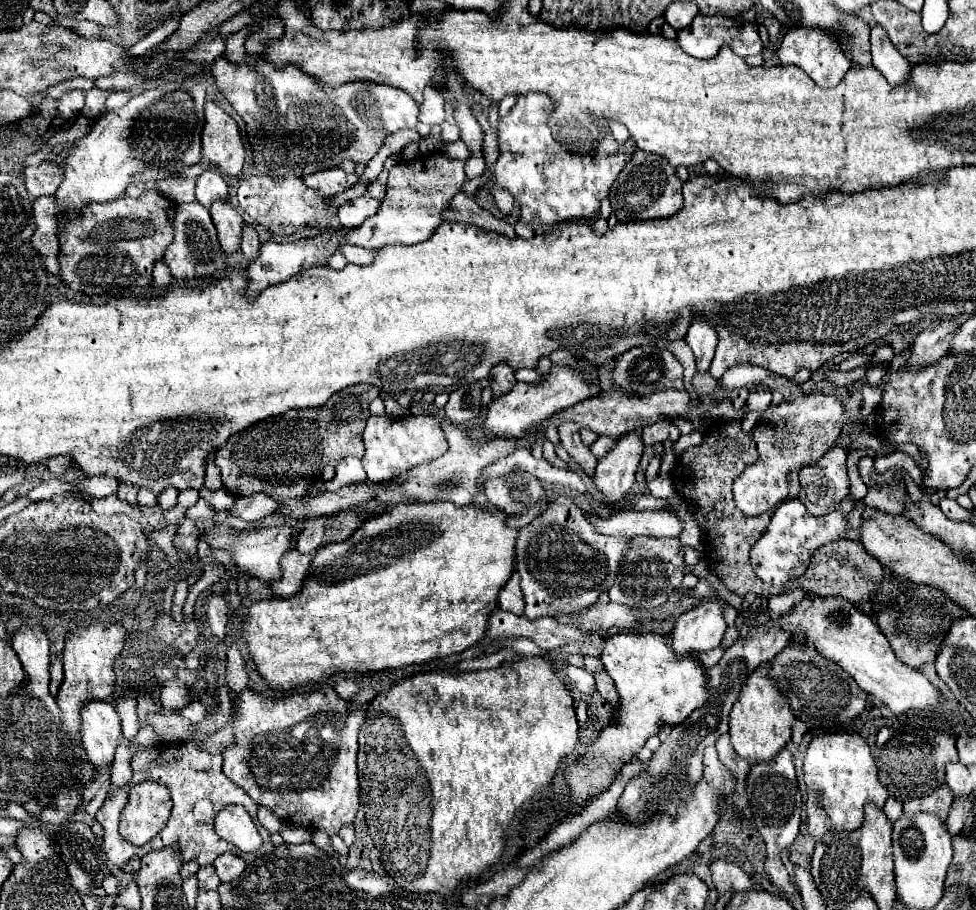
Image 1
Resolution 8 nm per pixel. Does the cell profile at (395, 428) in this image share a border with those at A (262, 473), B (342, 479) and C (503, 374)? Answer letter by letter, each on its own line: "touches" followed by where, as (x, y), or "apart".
A: touches (362, 437)
B: touches (364, 469)
C: apart

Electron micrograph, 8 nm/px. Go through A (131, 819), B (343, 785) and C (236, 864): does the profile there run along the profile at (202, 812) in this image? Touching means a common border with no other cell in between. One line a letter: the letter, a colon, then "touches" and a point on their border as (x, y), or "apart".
A: touches (168, 817)
B: touches (235, 782)
C: touches (224, 852)

